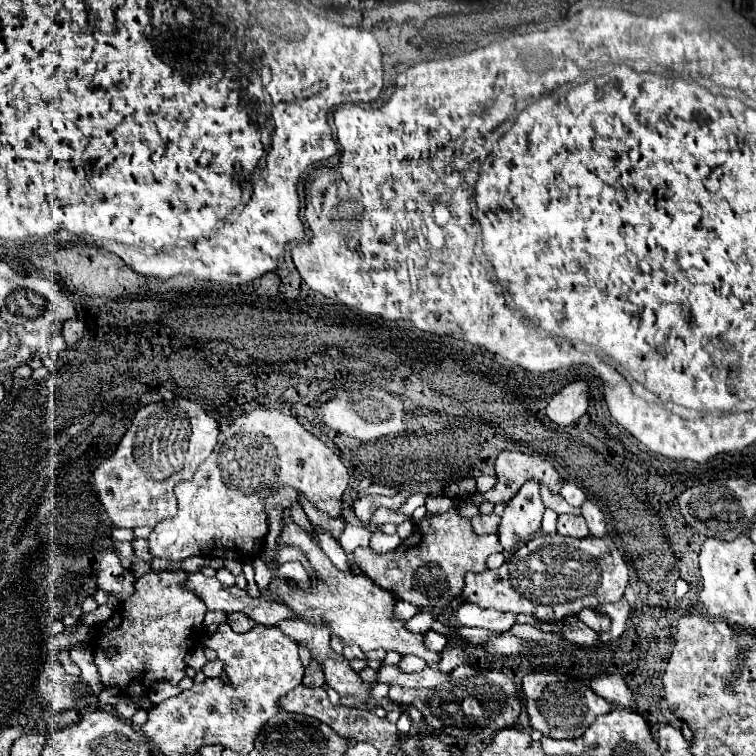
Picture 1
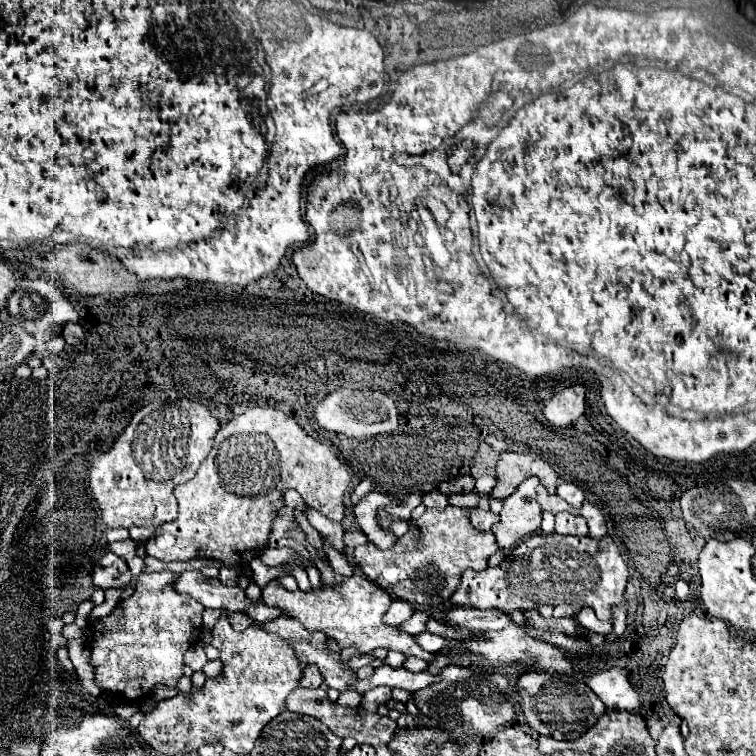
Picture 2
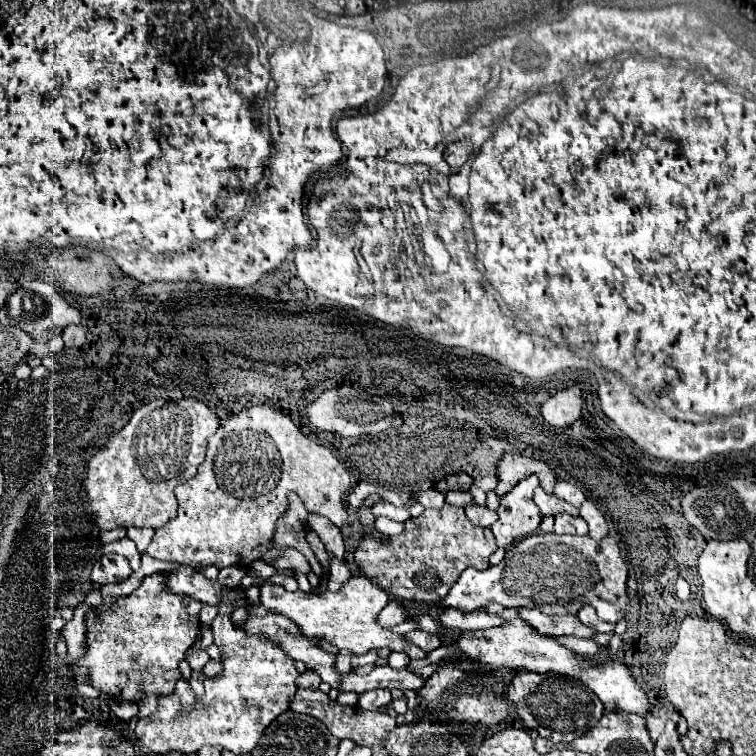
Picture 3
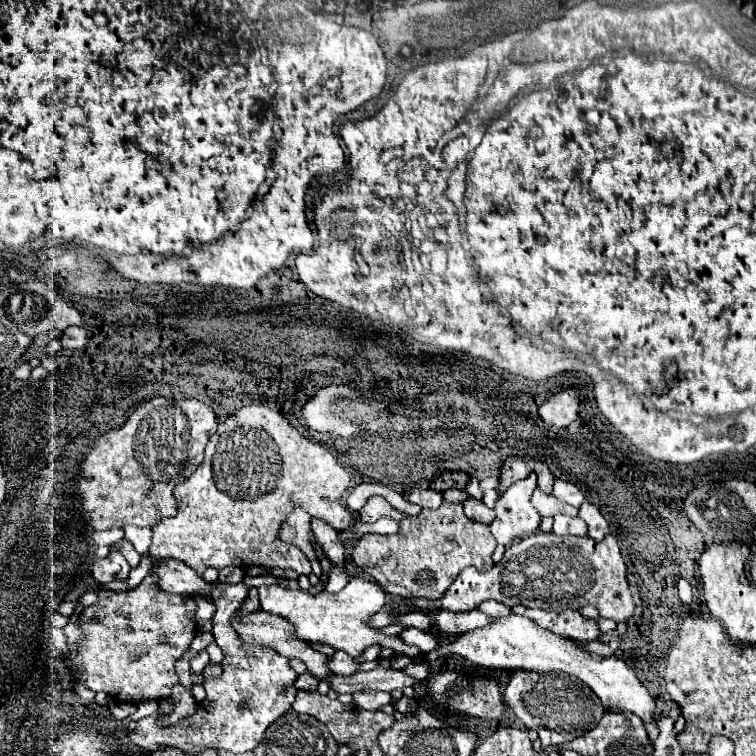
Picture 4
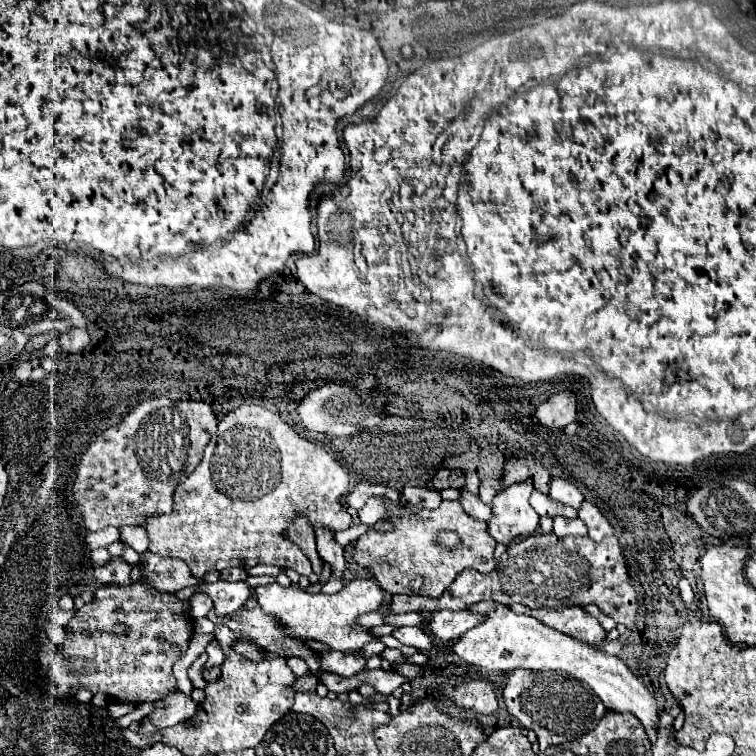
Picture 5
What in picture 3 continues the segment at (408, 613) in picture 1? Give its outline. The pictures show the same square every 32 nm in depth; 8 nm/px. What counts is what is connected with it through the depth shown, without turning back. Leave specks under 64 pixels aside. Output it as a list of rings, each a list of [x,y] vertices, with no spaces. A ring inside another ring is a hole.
[[[390,602],[390,606],[386,606],[380,614],[378,614],[378,624],[384,626],[384,628],[390,628],[390,626],[396,626],[400,624],[402,620],[406,620],[408,612],[402,604],[398,602]]]

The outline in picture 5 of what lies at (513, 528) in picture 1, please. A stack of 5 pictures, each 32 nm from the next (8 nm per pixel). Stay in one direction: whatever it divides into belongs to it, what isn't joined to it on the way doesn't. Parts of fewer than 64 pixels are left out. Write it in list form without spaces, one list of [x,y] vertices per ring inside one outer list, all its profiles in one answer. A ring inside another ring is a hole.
[[[530,480],[500,490],[492,500],[494,516],[488,522],[488,532],[500,544],[510,544],[538,532],[540,516],[528,504],[534,486]]]

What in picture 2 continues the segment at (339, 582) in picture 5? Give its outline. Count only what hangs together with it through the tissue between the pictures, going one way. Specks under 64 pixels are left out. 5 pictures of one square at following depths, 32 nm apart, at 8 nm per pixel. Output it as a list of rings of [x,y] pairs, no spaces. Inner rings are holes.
[[[324,542],[324,550],[326,550],[326,556],[328,556],[328,562],[330,562],[330,566],[332,566],[332,570],[338,576],[350,576],[352,574],[352,568],[350,568],[350,564],[346,562],[346,558],[342,556],[342,554],[338,554],[334,548],[330,548],[330,544],[328,542]]]

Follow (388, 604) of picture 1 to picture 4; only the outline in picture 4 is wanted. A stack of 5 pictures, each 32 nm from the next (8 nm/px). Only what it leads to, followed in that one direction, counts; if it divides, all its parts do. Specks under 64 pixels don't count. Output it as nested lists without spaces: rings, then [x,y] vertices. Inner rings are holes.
[[[356,578],[356,580],[350,580],[338,594],[323,591],[316,596],[301,589],[291,590],[280,584],[272,584],[272,586],[260,586],[258,596],[260,596],[260,608],[288,620],[294,626],[296,638],[330,644],[334,650],[344,650],[350,656],[360,656],[364,648],[371,645],[392,648],[406,656],[422,654],[416,646],[404,644],[397,635],[385,634],[379,628],[374,628],[367,623],[367,619],[379,611],[386,602],[386,592],[372,580]]]

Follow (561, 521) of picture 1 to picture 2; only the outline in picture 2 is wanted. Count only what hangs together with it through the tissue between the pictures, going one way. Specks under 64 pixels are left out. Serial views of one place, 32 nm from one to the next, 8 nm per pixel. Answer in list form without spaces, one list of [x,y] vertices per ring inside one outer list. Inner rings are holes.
[[[556,514],[556,532],[558,534],[572,534],[572,536],[586,536],[588,526],[582,516],[572,514]]]

